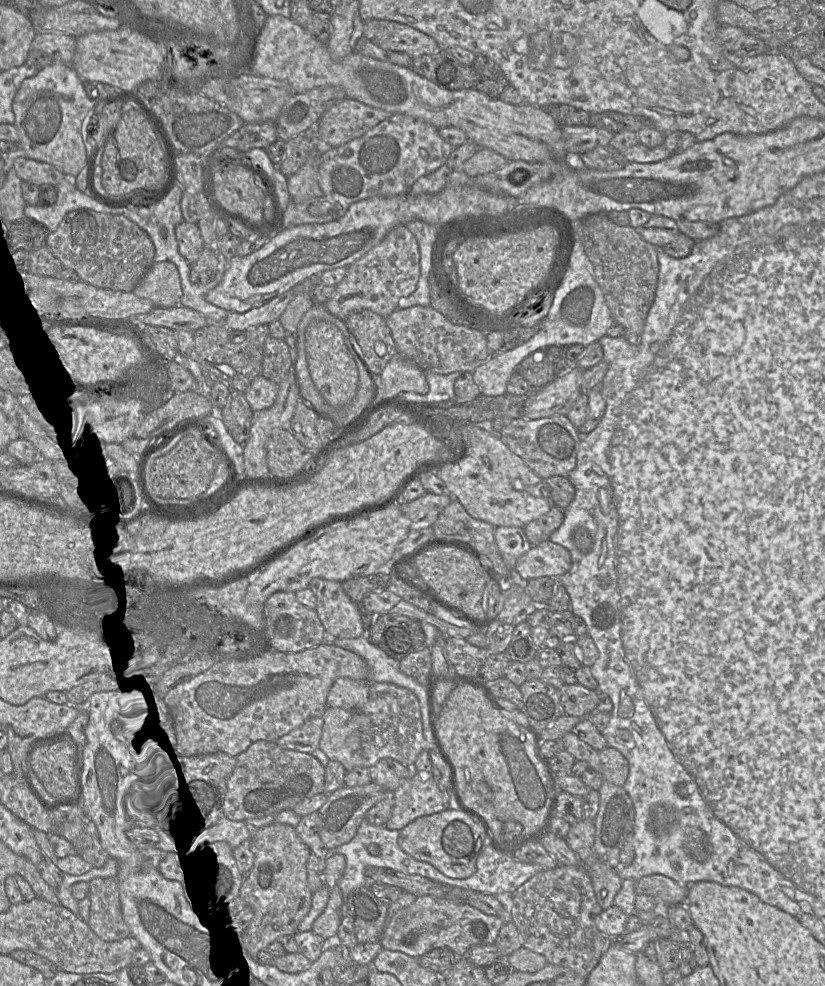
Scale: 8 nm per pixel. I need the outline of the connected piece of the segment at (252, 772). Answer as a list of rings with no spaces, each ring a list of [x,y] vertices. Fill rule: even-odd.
[[[265,740],[252,743],[236,758],[236,765],[227,779],[223,801],[223,817],[245,822],[293,808],[304,799],[324,792],[325,767],[308,753],[283,749]]]

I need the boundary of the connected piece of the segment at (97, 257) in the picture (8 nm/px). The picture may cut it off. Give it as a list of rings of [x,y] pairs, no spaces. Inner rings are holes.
[[[91,209],[68,212],[57,229],[48,233],[46,246],[64,267],[74,270],[81,281],[125,292],[133,291],[153,264],[155,254],[153,242],[136,223],[123,215]]]

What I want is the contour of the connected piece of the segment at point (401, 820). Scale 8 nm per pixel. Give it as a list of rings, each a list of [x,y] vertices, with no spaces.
[[[413,773],[392,793],[392,798],[392,814],[384,825],[389,830],[400,831],[418,817],[453,807],[448,792],[438,787],[432,775]]]

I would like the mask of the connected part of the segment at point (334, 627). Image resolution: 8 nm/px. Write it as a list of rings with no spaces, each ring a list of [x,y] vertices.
[[[316,577],[308,588],[316,596],[315,611],[330,639],[363,635],[364,625],[358,605],[344,592],[341,582]]]

